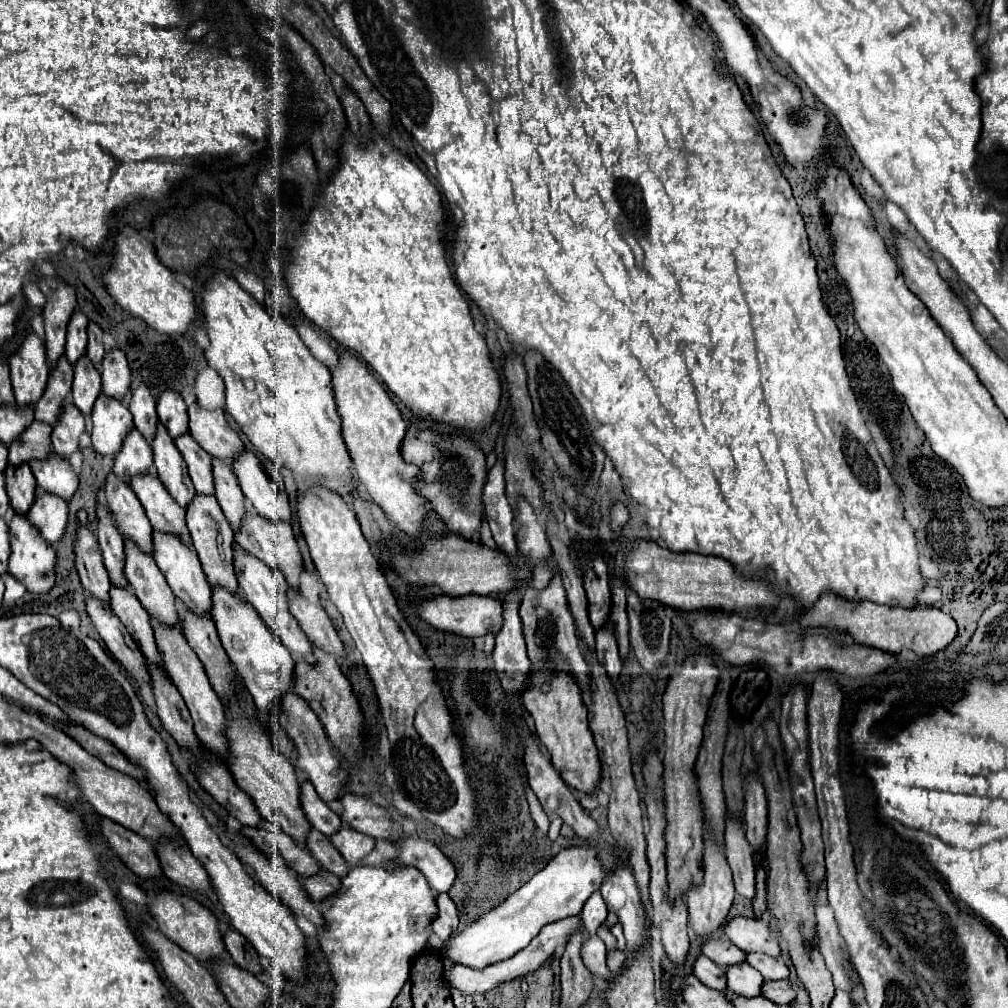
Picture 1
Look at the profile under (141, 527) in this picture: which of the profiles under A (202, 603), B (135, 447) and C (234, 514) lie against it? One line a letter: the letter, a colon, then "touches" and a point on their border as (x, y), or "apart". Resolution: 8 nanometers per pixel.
A: touches (151, 542)
B: touches (119, 477)
C: apart

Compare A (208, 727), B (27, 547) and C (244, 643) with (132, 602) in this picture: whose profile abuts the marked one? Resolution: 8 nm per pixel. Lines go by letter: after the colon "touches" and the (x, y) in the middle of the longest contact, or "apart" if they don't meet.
A: touches (155, 642)
B: apart
C: apart

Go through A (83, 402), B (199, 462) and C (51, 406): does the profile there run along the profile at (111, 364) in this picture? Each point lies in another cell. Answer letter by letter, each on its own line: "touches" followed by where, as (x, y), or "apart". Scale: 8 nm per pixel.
A: touches (100, 379)
B: apart
C: apart

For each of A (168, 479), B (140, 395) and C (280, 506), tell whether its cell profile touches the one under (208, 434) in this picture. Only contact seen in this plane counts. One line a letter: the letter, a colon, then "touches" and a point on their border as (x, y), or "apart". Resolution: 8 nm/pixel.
A: apart
B: apart
C: touches (237, 455)

